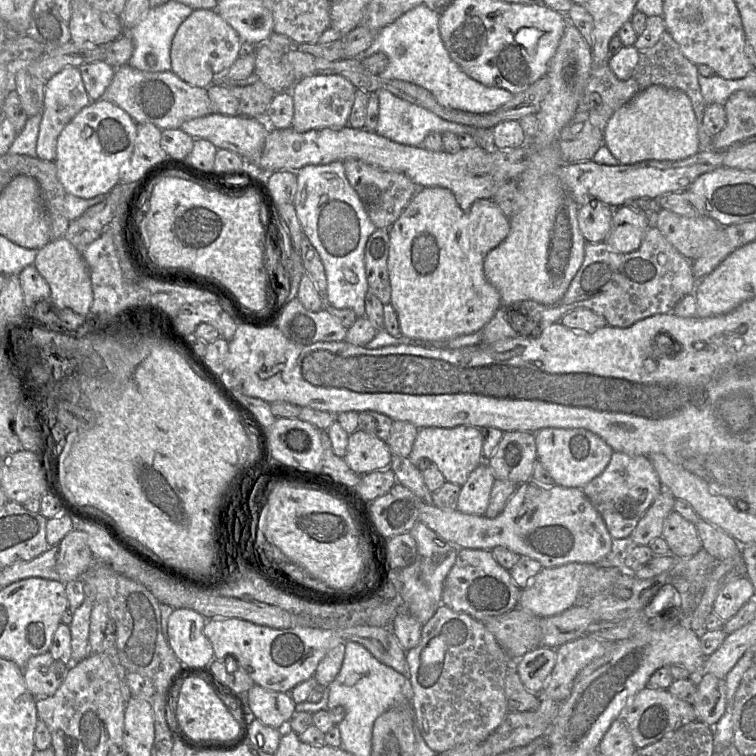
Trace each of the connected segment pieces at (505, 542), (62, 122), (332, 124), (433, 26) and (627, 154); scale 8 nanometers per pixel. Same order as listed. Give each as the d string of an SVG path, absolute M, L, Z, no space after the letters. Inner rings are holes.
M532 478L518 485L495 518L442 509L431 501L420 500L418 521L462 548L492 550L502 546L537 560L543 568L574 562L596 564L608 556L613 544L603 518L581 488L542 484Z
M66 67L45 82L42 119L36 145L38 159L43 161L54 161L56 157L57 140L60 133L71 119L82 108L89 105L90 102L91 99L86 92L78 67Z
M315 75L298 80L289 91L294 103L291 128L297 132L316 129L341 129L348 125L356 88L340 75Z
M419 5L393 24L388 25L375 36L372 45L360 55L369 58L376 53L388 57L388 66L378 74L385 80L401 80L429 91L437 102L445 107L474 114L492 113L514 97L505 89L485 86L466 75L451 59L440 36L440 15L425 5Z
M650 86L620 107L604 129L604 145L623 165L645 161L680 161L699 152L698 124L690 98L683 91Z

